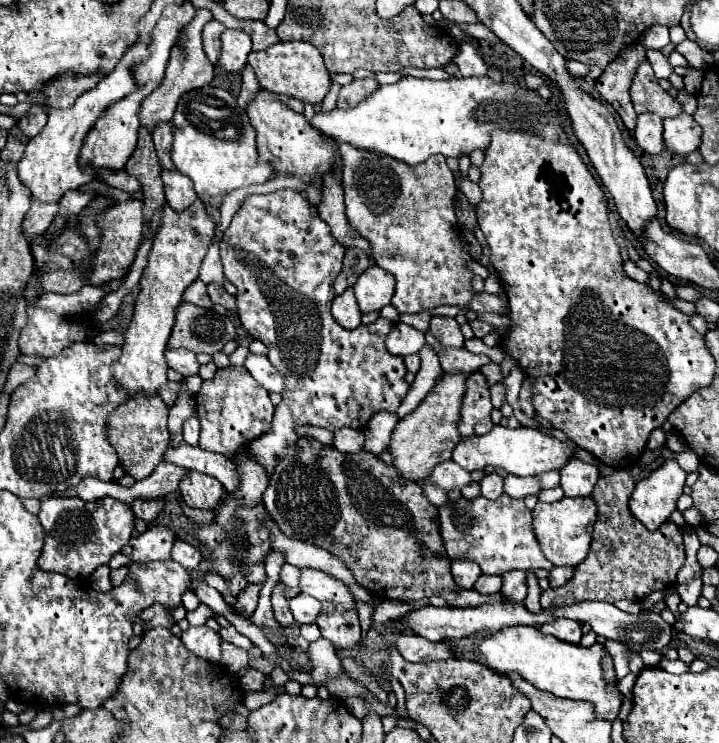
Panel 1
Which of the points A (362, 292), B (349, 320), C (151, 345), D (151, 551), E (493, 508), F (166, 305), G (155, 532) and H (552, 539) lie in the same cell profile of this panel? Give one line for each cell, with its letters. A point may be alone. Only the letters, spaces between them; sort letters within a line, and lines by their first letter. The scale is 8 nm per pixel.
A
B
C F
D G
E
H

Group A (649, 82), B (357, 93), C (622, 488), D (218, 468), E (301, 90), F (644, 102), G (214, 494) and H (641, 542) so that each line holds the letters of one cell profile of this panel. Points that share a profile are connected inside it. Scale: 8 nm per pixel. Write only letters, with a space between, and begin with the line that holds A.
A F
B
C H
D
E
G

